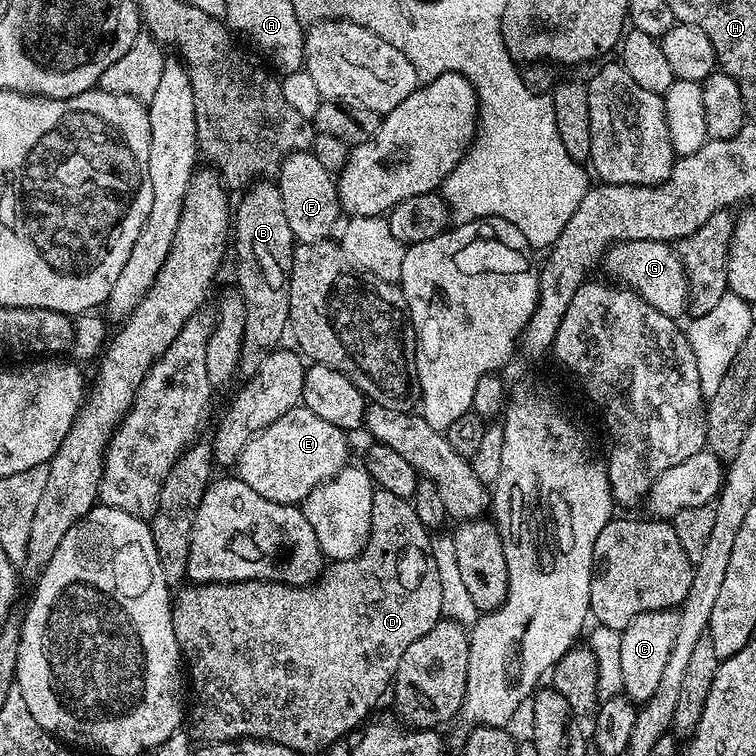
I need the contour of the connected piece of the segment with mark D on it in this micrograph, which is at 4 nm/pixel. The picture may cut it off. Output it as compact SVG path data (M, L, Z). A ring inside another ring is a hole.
M376 488L372 493L372 535L368 537L368 545L354 558L329 563L311 586L280 584L276 580L246 580L239 584L185 583L172 601L172 625L186 661L191 695L192 692L196 695L196 705L190 708L191 739L205 744L227 740L269 740L308 754L320 752L335 740L342 739L347 732L354 731L371 714L372 707L383 698L384 691L387 688L389 691L396 679L398 662L402 662L402 654L406 654L406 646L422 638L422 634L426 634L442 618L442 585L438 583L438 566L434 562L432 542L430 531L418 520L412 500L398 498L398 494L390 494L390 490Z

